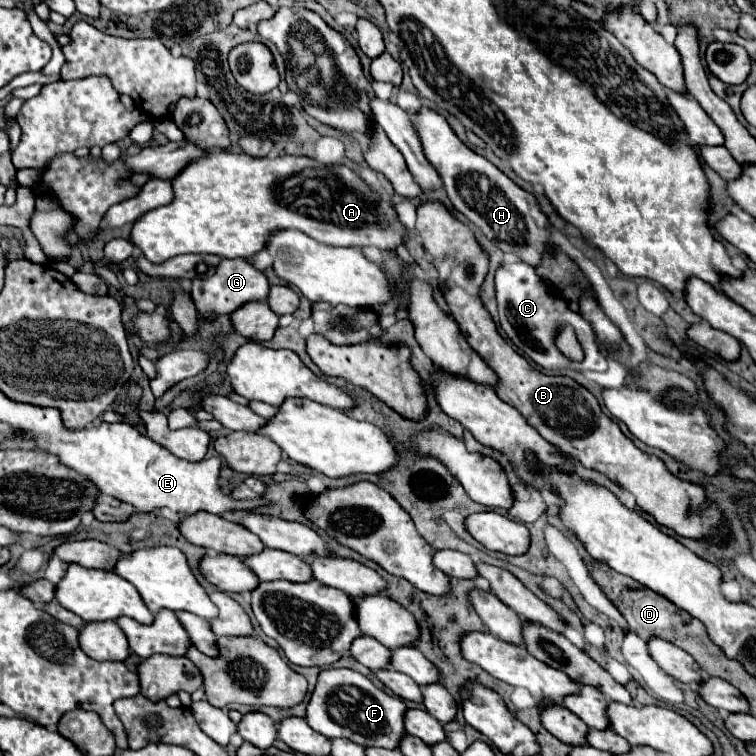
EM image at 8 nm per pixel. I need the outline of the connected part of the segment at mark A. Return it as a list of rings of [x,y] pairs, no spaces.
[[[210,151],[208,155],[188,163],[174,179],[174,201],[144,213],[130,231],[130,241],[142,249],[152,263],[164,263],[182,253],[214,253],[220,257],[248,259],[262,251],[266,237],[276,229],[298,229],[308,237],[338,247],[374,245],[378,249],[396,249],[404,239],[404,225],[396,219],[396,211],[382,201],[356,173],[342,165],[322,165],[308,157],[264,157],[254,159],[244,153]]]

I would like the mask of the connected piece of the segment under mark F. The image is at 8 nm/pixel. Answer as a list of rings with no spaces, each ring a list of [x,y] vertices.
[[[324,669],[318,675],[316,689],[310,695],[306,707],[308,725],[322,733],[324,737],[344,737],[362,747],[384,747],[394,749],[404,735],[404,711],[406,703],[400,697],[394,697],[378,689],[368,677],[352,669]]]

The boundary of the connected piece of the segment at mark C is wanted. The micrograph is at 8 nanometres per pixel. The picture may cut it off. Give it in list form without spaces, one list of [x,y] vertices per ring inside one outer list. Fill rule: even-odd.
[[[514,261],[514,263],[502,263],[496,271],[496,301],[498,301],[498,313],[500,313],[500,327],[504,329],[504,333],[510,337],[510,341],[524,353],[528,355],[536,365],[544,367],[544,369],[574,369],[574,371],[606,371],[606,355],[600,351],[598,347],[598,341],[596,341],[596,335],[590,327],[588,321],[584,321],[578,313],[572,313],[572,309],[568,309],[568,303],[560,297],[556,297],[548,285],[536,275],[534,267],[526,265],[526,263],[520,263],[520,261]],[[564,325],[570,325],[582,345],[582,351],[584,351],[584,359],[582,361],[572,361],[568,357],[564,357],[564,353],[560,353],[556,349],[556,333],[564,327]]]

